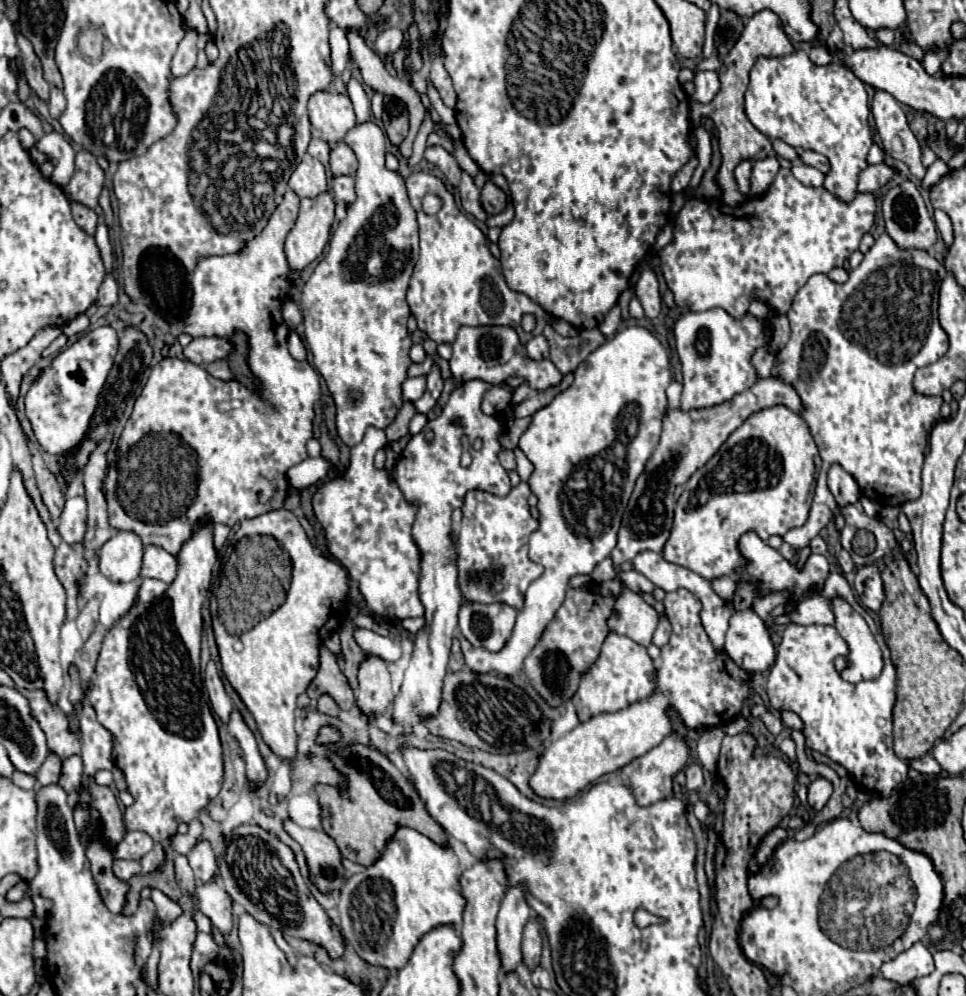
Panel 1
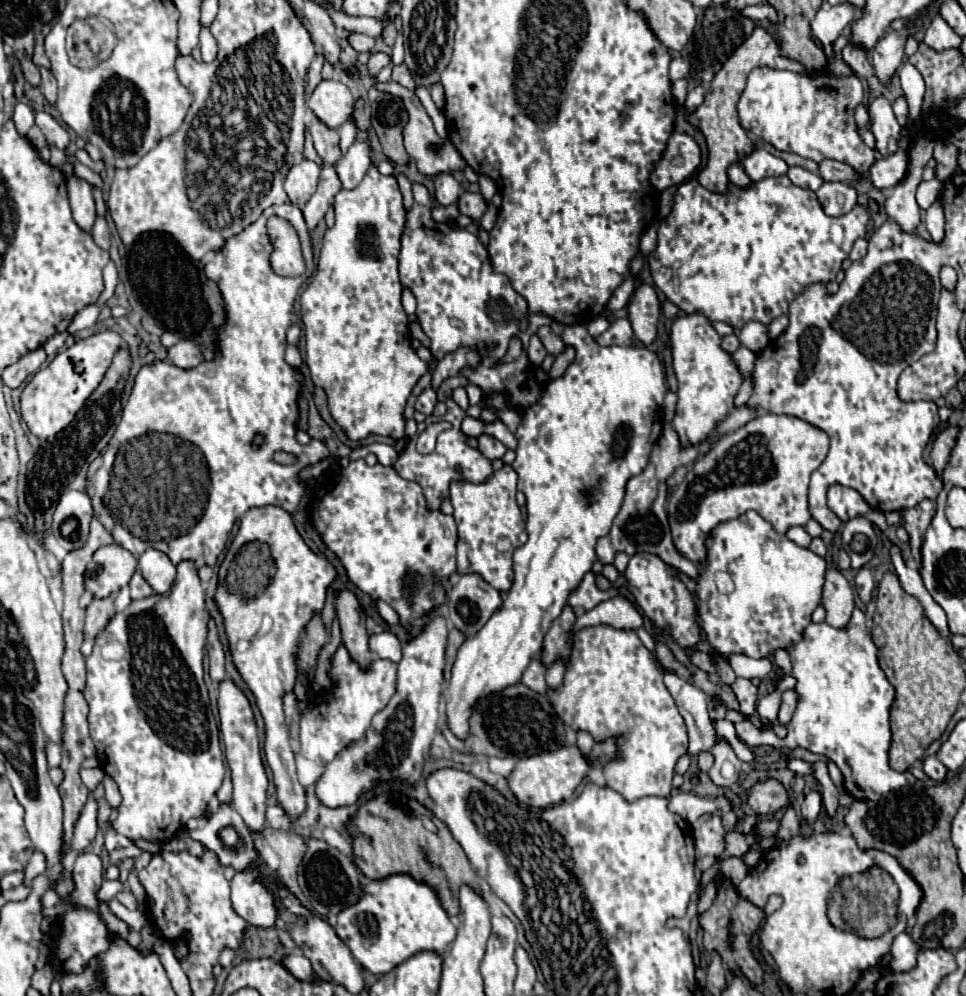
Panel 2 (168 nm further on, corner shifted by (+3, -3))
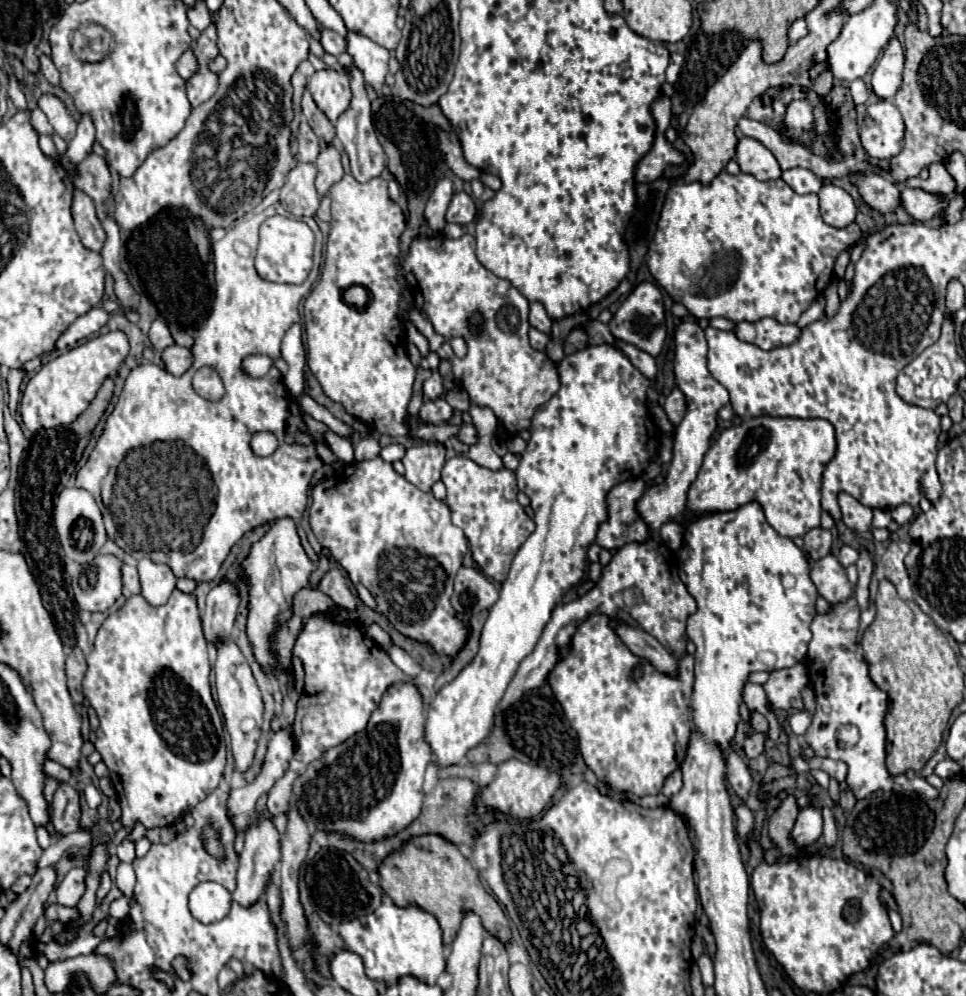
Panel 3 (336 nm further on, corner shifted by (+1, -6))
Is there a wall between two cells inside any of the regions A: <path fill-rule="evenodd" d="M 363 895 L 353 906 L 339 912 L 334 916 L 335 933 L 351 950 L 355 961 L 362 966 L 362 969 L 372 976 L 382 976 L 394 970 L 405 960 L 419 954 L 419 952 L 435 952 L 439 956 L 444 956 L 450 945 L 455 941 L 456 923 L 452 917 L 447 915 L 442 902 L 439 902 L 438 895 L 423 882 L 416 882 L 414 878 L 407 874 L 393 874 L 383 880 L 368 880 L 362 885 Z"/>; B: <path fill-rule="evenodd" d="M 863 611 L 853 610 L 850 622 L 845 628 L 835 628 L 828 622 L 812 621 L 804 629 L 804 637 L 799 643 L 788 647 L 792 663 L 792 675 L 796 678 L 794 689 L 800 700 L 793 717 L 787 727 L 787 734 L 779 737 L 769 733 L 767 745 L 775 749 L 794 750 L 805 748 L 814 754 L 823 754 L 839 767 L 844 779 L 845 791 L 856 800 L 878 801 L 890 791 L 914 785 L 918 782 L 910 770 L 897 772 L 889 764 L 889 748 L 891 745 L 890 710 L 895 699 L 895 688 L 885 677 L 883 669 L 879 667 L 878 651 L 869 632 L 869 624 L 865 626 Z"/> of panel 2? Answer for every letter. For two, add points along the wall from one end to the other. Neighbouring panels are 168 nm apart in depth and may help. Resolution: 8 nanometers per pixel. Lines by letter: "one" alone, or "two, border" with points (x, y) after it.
A: one
B: one

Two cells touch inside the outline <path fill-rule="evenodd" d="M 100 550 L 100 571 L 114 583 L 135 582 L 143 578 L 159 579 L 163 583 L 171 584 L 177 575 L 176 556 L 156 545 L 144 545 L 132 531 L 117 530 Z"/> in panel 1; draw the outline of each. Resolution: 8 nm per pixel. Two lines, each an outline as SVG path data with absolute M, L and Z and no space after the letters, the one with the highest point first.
M117 530L103 548L99 548L102 575L114 583L140 581L144 547L139 535Z
M146 545L143 552L141 579L159 579L171 584L177 575L176 556L156 545Z

